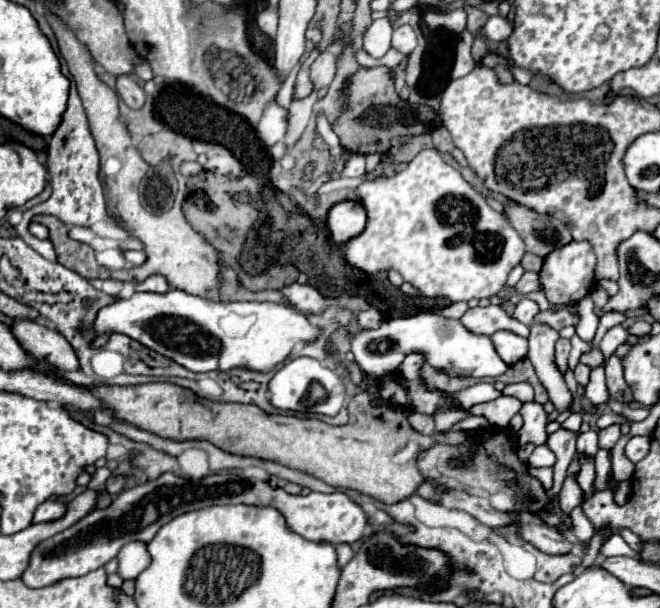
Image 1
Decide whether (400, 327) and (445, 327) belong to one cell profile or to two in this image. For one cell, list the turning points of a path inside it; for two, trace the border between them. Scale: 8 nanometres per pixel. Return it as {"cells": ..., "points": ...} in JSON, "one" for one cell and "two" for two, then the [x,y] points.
{"cells":"one","points":[[423,326]]}

